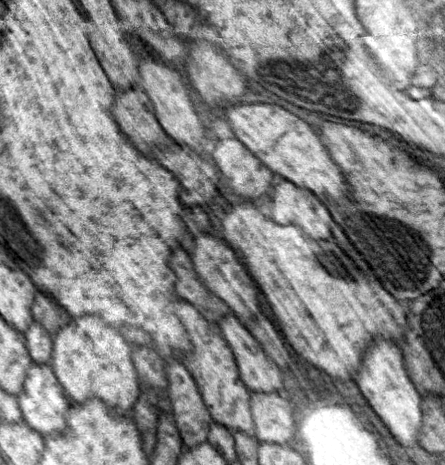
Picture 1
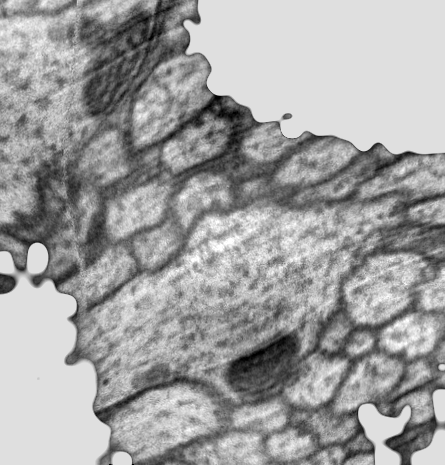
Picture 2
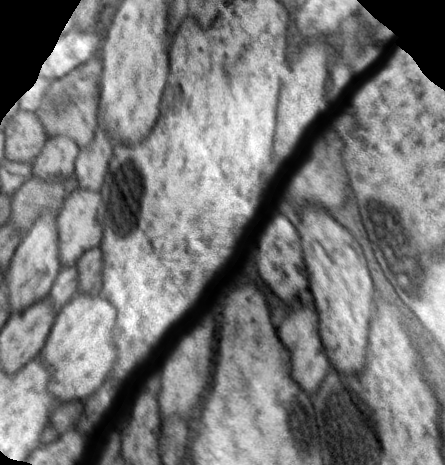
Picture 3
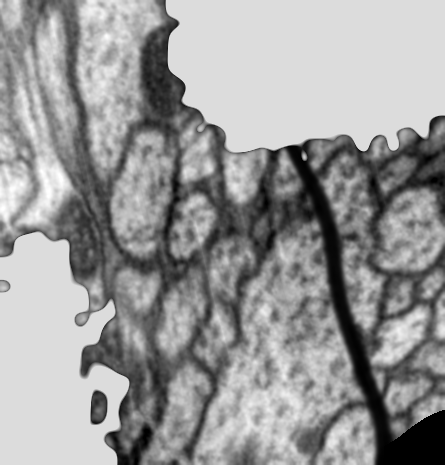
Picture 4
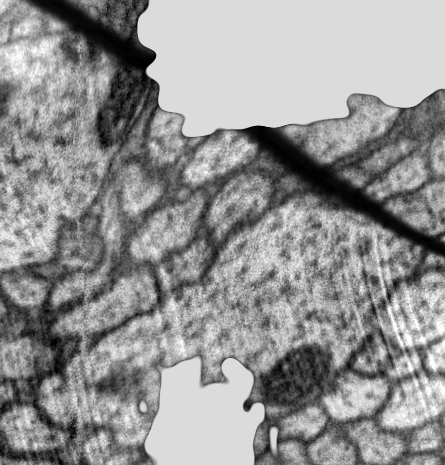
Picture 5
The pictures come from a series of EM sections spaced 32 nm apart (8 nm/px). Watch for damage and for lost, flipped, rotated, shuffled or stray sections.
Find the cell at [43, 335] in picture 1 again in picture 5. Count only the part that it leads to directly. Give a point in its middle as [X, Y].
[407, 363]

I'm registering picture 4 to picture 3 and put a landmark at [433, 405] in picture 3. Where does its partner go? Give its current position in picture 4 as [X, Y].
[75, 76]

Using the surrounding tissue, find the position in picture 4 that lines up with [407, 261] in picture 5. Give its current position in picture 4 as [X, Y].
[367, 199]

